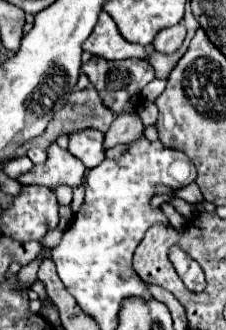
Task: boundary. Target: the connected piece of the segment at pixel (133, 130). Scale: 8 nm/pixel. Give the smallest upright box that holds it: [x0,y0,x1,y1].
[105,110,145,148]

